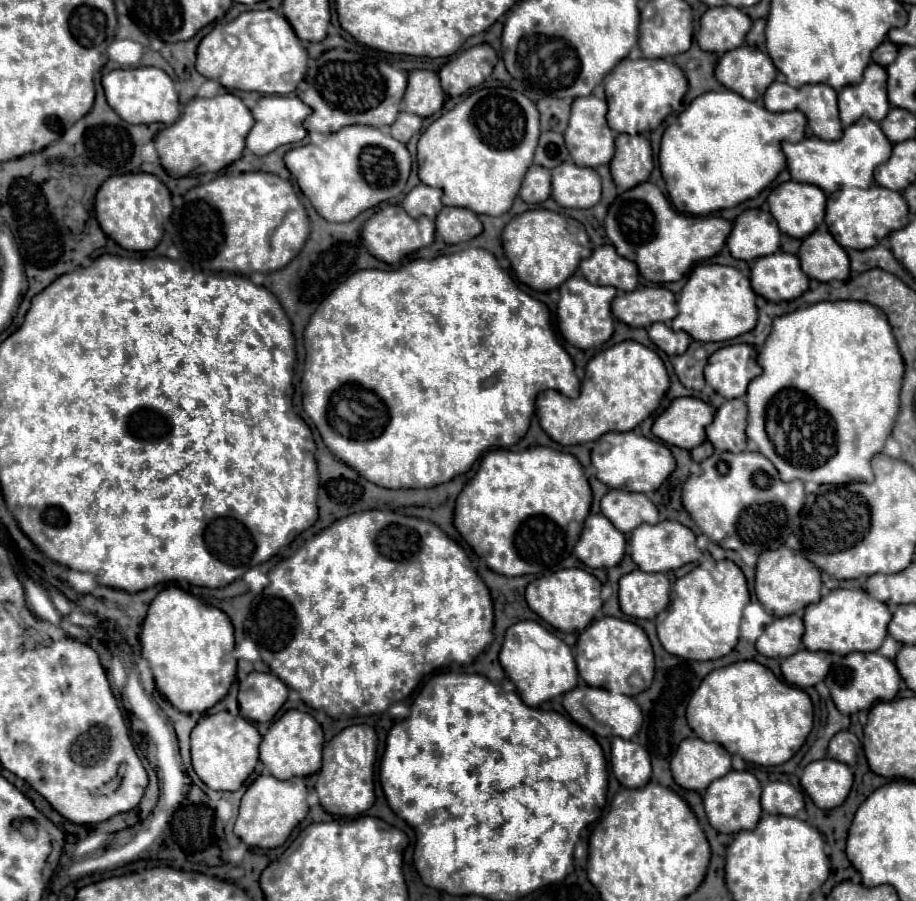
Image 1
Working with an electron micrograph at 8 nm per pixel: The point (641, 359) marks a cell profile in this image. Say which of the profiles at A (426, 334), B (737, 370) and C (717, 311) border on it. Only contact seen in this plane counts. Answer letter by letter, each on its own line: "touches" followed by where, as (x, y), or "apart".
A: touches (563, 393)
B: apart
C: apart

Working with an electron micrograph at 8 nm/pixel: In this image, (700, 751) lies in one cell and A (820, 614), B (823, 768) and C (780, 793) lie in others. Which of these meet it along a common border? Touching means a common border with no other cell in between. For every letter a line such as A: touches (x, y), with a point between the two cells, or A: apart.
A: apart
B: apart
C: apart

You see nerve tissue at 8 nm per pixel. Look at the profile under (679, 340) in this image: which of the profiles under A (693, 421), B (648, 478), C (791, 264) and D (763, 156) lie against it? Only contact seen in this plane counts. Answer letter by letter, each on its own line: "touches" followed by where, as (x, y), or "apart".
A: apart
B: apart
C: apart
D: apart

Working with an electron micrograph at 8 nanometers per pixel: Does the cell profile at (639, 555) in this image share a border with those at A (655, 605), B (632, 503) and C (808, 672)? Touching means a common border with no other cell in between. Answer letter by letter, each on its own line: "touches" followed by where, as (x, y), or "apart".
A: touches (651, 571)
B: touches (640, 525)
C: apart

